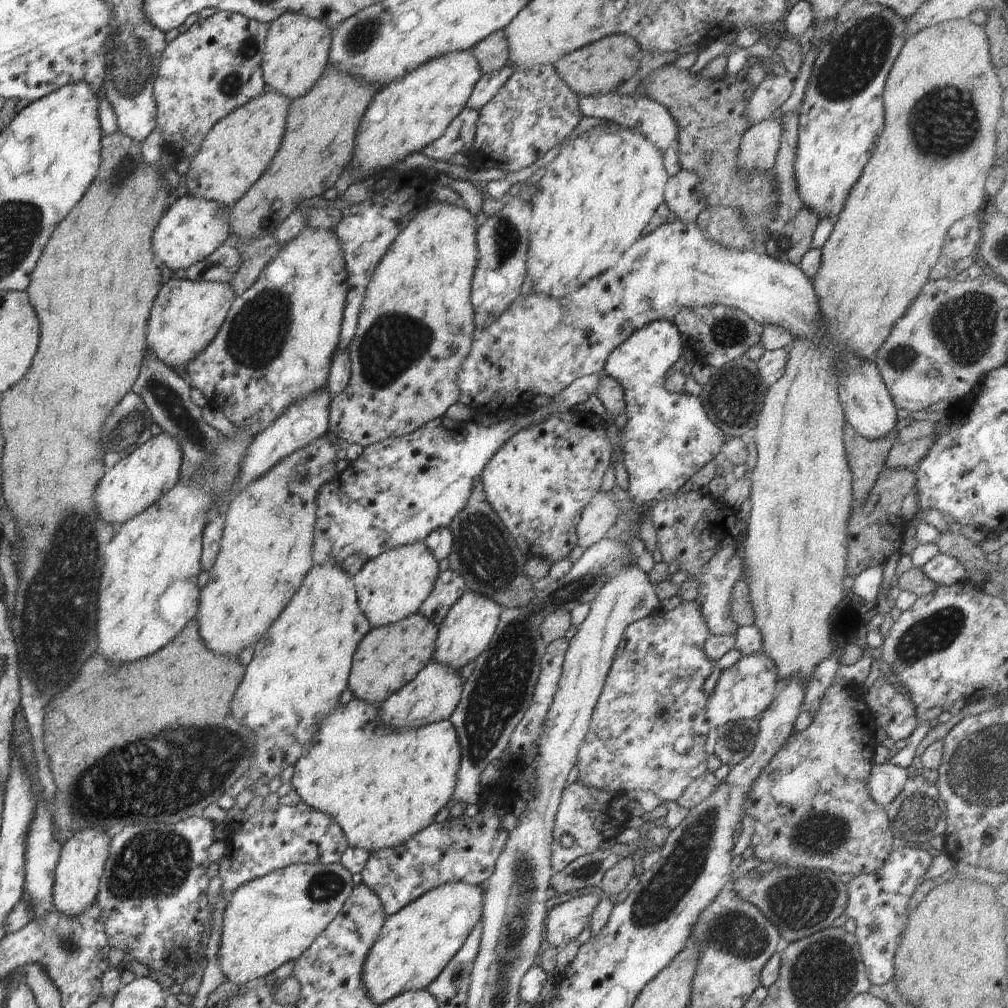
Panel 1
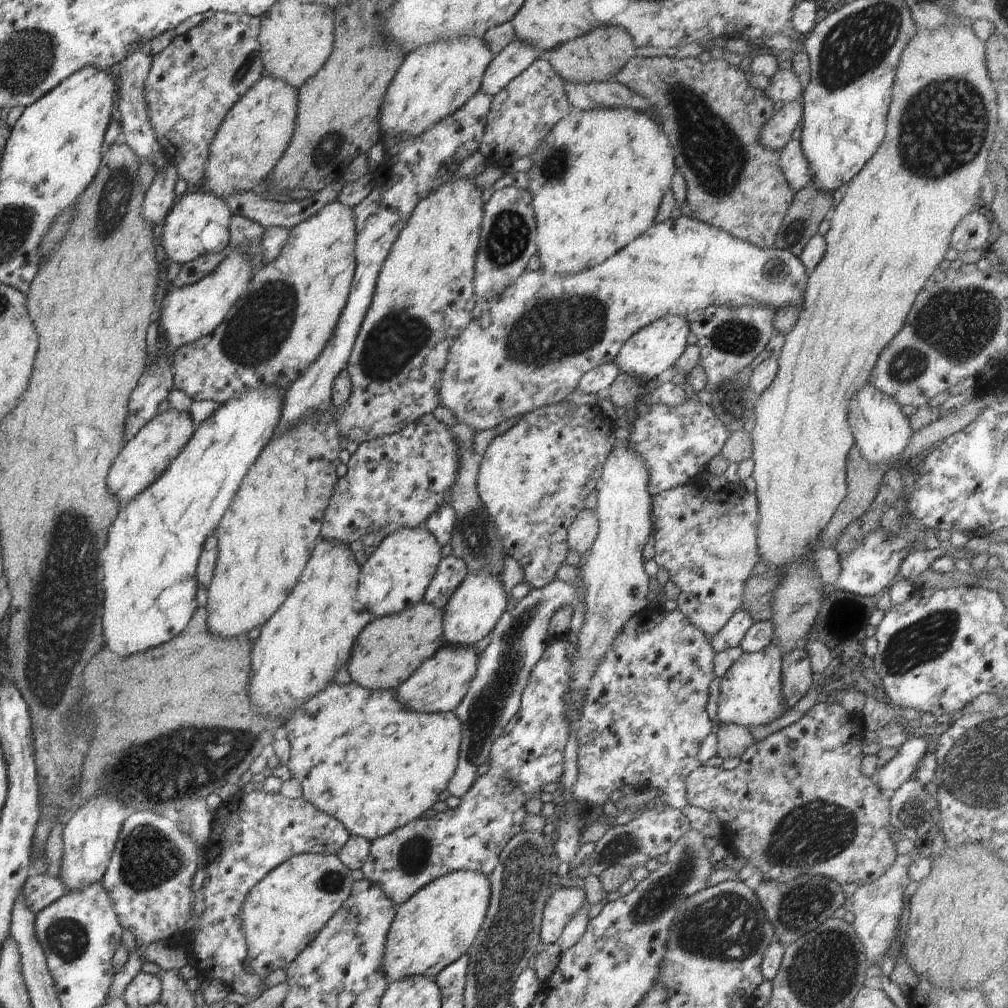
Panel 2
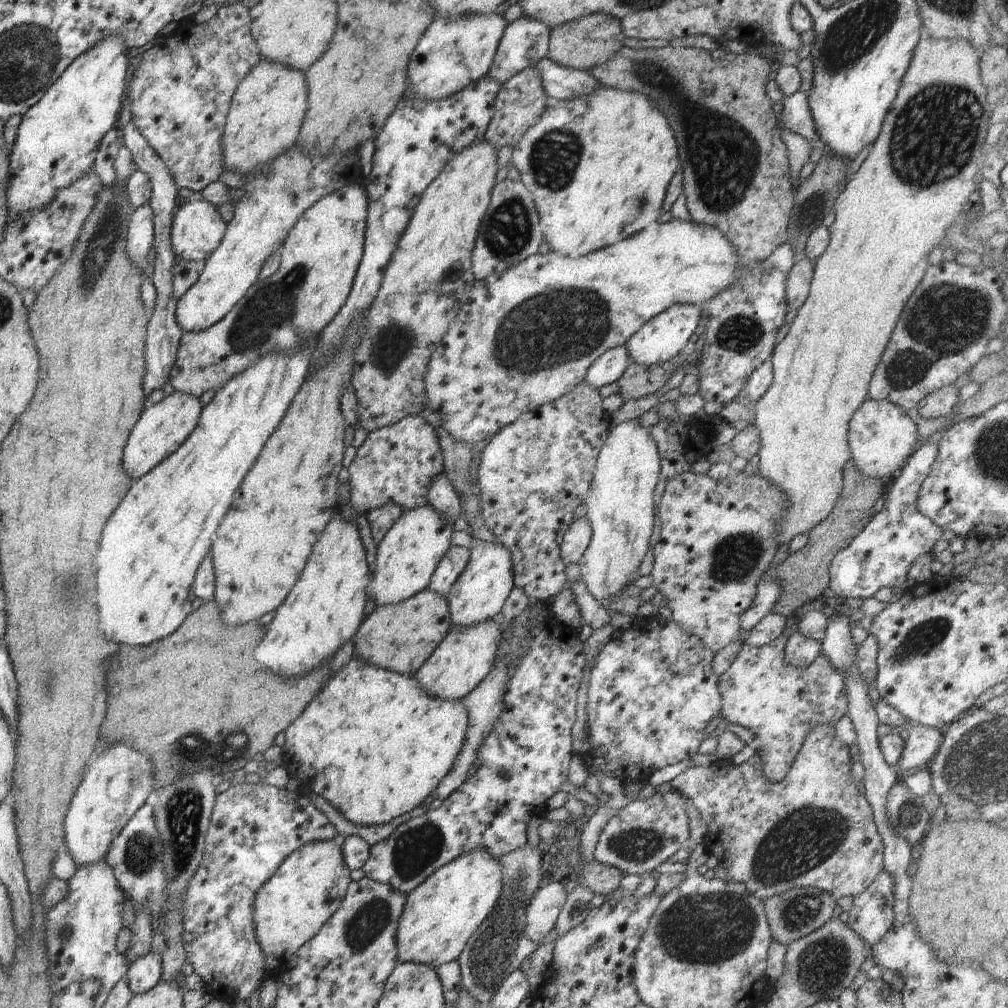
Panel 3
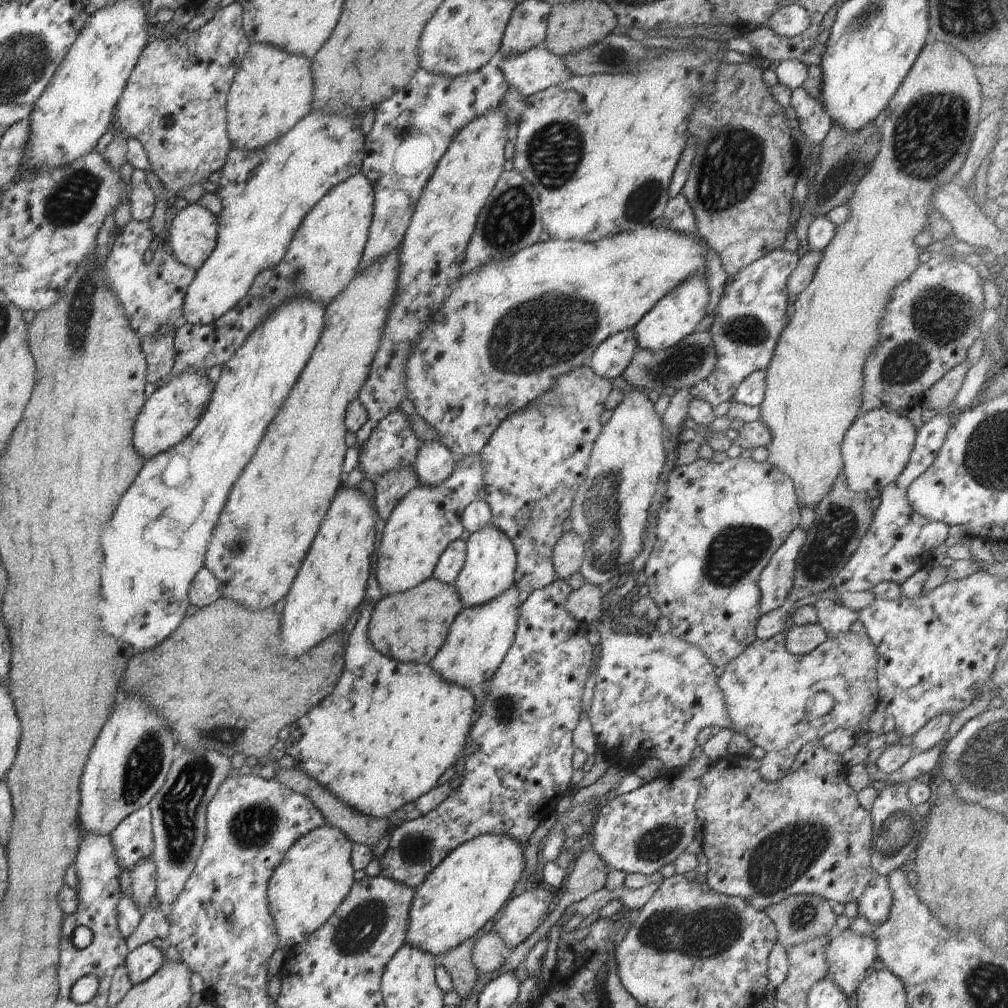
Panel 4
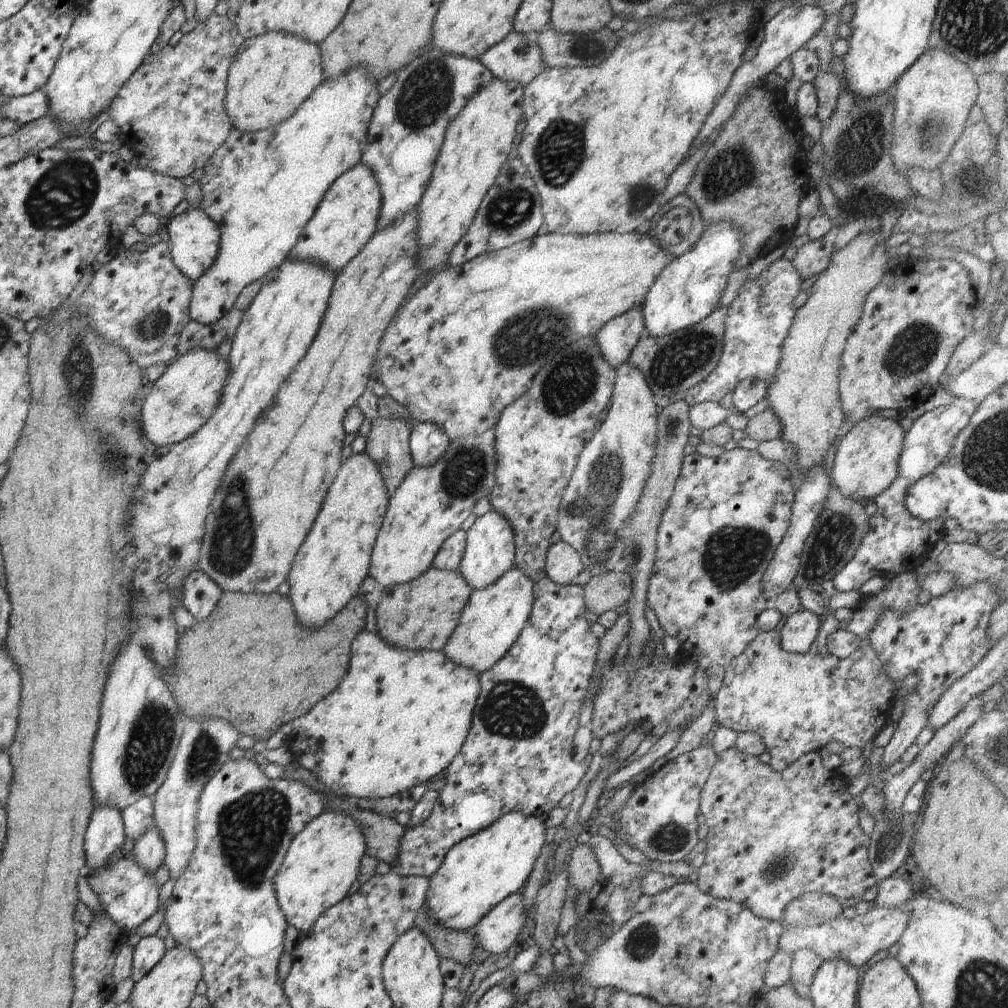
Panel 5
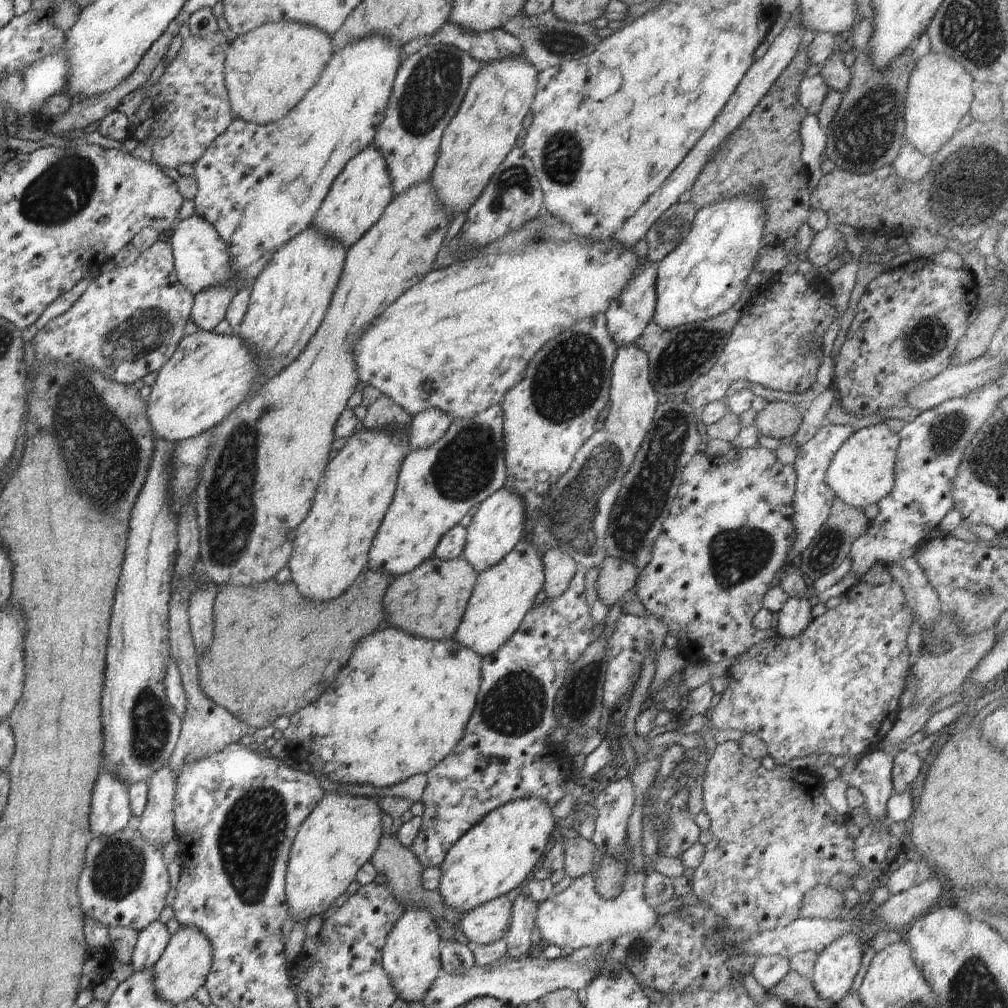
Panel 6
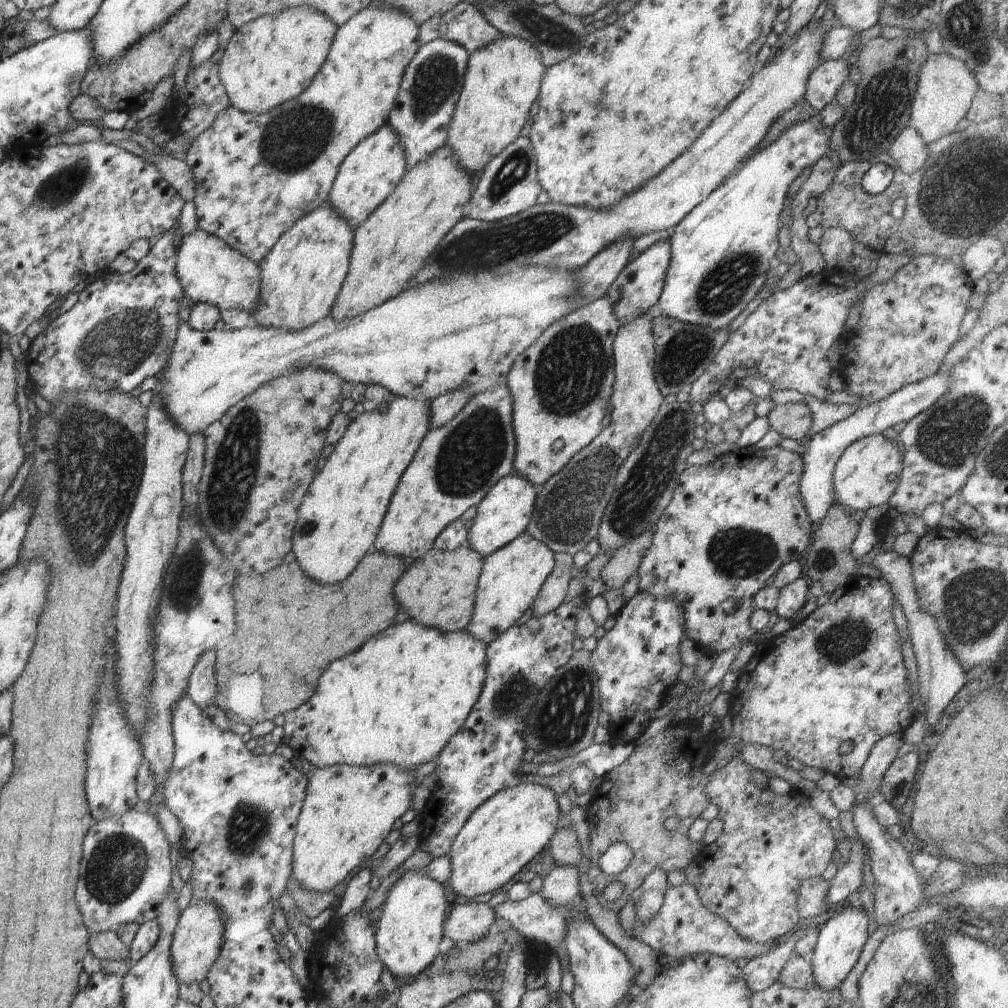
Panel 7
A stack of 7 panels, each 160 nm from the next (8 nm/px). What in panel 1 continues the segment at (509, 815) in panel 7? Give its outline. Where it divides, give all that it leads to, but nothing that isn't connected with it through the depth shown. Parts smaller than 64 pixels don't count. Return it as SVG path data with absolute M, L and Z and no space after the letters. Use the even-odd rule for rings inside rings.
M448 883L423 894L407 904L400 912L387 917L375 943L365 956L361 972L363 987L371 1001L380 1006L402 993L426 989L433 980L436 980L448 961L452 960L452 957L463 946L469 932L482 919L483 906L480 900L482 900L483 893L484 890L479 886Z

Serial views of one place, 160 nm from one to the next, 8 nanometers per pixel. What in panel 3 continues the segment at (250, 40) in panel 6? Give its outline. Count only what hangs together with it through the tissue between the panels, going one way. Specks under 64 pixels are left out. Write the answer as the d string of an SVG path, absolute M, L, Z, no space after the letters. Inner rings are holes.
M261 59L240 81L227 112L222 135L224 171L232 170L246 176L259 165L266 165L296 146L308 106L306 86L302 71Z

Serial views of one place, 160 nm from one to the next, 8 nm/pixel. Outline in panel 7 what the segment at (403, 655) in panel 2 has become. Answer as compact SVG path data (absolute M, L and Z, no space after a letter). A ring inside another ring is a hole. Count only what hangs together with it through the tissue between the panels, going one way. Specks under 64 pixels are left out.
M468 544L453 551L432 548L423 557L409 561L408 568L393 588L400 610L428 628L444 632L464 631L473 613L483 562L484 556Z

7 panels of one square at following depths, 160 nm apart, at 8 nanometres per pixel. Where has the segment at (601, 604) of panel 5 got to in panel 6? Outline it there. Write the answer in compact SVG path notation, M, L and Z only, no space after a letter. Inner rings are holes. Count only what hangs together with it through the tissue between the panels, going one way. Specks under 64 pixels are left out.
M607 557L603 562L596 582L598 599L608 607L620 602L628 591L635 589L638 578L638 568L617 557Z

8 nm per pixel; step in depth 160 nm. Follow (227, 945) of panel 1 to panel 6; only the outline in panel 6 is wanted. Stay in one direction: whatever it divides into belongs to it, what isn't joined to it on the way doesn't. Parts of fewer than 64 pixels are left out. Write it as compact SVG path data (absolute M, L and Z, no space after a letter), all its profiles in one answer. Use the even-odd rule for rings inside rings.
M349 785L325 791L294 838L287 864L285 890L289 916L295 922L329 910L334 900L346 893L355 881L358 870L371 860L380 838L384 836L382 817L385 813L380 808L381 799L353 795L346 789Z

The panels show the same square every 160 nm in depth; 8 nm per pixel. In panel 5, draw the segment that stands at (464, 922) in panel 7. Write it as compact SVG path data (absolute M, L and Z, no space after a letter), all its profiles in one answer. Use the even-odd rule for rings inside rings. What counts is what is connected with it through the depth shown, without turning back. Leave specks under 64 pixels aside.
M514 893L480 919L472 931L477 944L490 950L495 958L507 952L508 948L525 934L526 918L522 895Z

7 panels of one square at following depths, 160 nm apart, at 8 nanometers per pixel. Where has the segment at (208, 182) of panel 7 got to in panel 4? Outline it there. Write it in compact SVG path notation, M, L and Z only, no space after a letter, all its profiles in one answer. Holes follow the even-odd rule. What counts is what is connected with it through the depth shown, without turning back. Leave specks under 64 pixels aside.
M347 107L342 113L318 113L312 110L279 141L268 143L262 149L249 151L234 149L228 153L221 168L222 177L215 195L222 201L218 216L217 245L204 264L196 271L188 287L182 323L209 325L232 310L246 295L259 272L274 269L284 258L290 241L302 219L335 185L361 172L365 156L365 138L360 120Z

